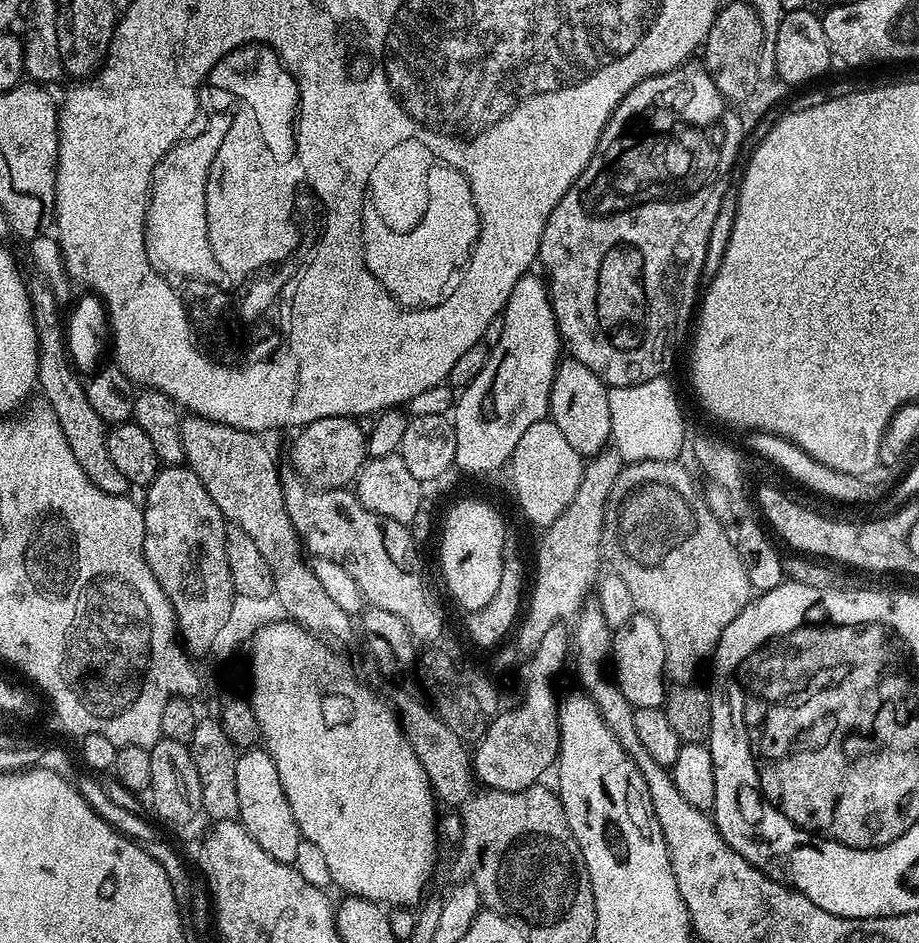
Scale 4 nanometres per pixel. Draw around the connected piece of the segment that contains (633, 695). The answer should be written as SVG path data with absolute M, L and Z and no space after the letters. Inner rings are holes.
M637 611L630 618L630 622L625 622L623 626L618 626L612 633L612 655L610 657L611 667L616 667L614 672L614 682L626 694L626 698L631 702L633 709L637 708L663 708L664 697L666 695L666 646L662 642L662 634L658 634L658 622L650 618L642 611Z

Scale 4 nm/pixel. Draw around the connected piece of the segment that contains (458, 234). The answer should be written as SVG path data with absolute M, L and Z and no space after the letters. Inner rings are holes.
M429 151L424 175L424 208L420 217L405 228L390 227L388 220L381 219L383 213L379 204L375 203L375 196L368 196L372 201L372 210L377 211L380 219L375 224L374 234L364 241L364 265L374 274L374 278L378 278L392 299L401 308L409 310L432 308L444 299L480 233L480 215L468 180L462 173L449 164L443 164Z

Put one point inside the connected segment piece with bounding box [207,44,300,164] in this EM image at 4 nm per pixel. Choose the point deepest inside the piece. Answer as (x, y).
(254, 73)

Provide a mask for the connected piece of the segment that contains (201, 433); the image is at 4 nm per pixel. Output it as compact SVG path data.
M191 414L181 419L180 433L187 467L198 474L225 521L246 530L254 538L254 546L262 550L262 558L274 574L274 600L284 607L283 615L329 641L350 639L353 617L326 595L326 589L314 578L311 563L304 561L301 538L286 514L281 469L276 468L271 450L264 445L265 437Z

